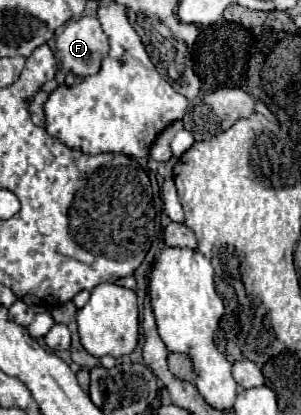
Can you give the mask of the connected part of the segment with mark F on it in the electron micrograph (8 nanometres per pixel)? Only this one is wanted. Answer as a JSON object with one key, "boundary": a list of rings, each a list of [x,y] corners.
{"boundary":[[[96,17],[70,19],[56,37],[56,57],[60,65],[78,75],[94,75],[108,53],[108,37]]]}

